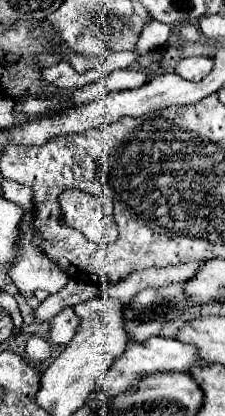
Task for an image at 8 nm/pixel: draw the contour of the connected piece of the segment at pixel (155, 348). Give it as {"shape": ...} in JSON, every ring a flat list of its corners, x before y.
{"shape":[[151,337,145,343,137,345,129,345,125,349,125,353,97,379,97,387,103,389,107,395,115,397,119,395,137,375,145,375,145,373,189,373,193,365,199,365,199,349,195,349,195,345,187,345,179,339,165,339,165,337]]}

